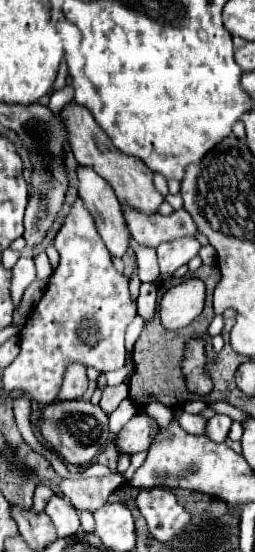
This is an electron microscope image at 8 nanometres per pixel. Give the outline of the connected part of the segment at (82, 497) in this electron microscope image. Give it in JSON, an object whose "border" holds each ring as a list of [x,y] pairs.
{"border":[[[118,473],[114,475],[104,475],[104,477],[82,477],[82,475],[70,475],[60,479],[58,487],[64,497],[70,499],[70,503],[76,509],[86,509],[86,511],[96,511],[100,509],[110,493],[118,489],[126,479]]]}

